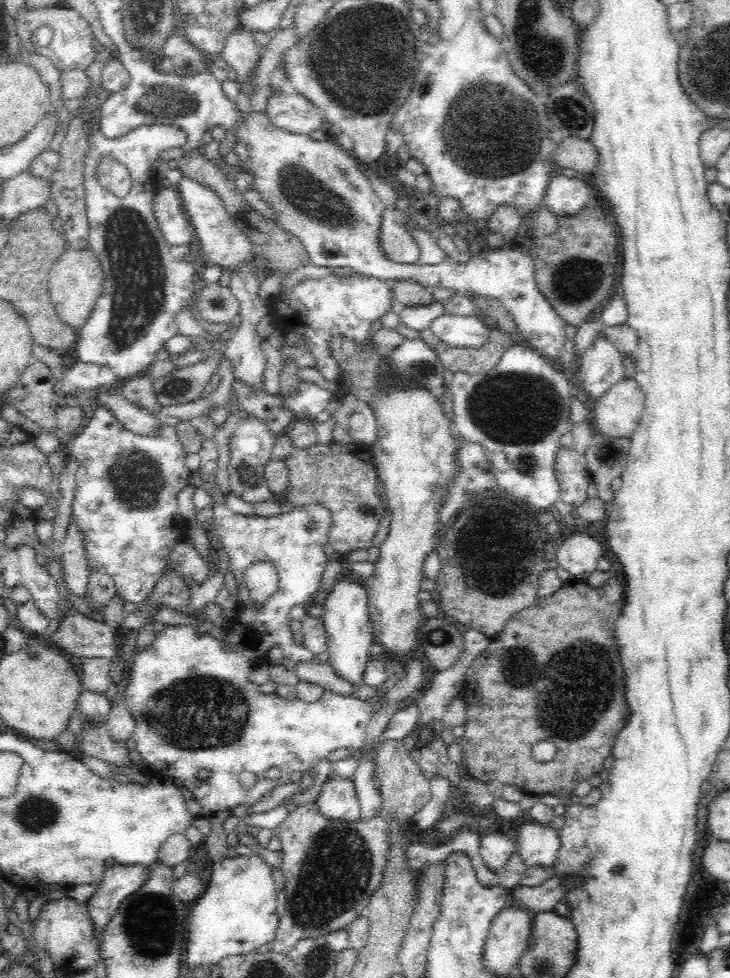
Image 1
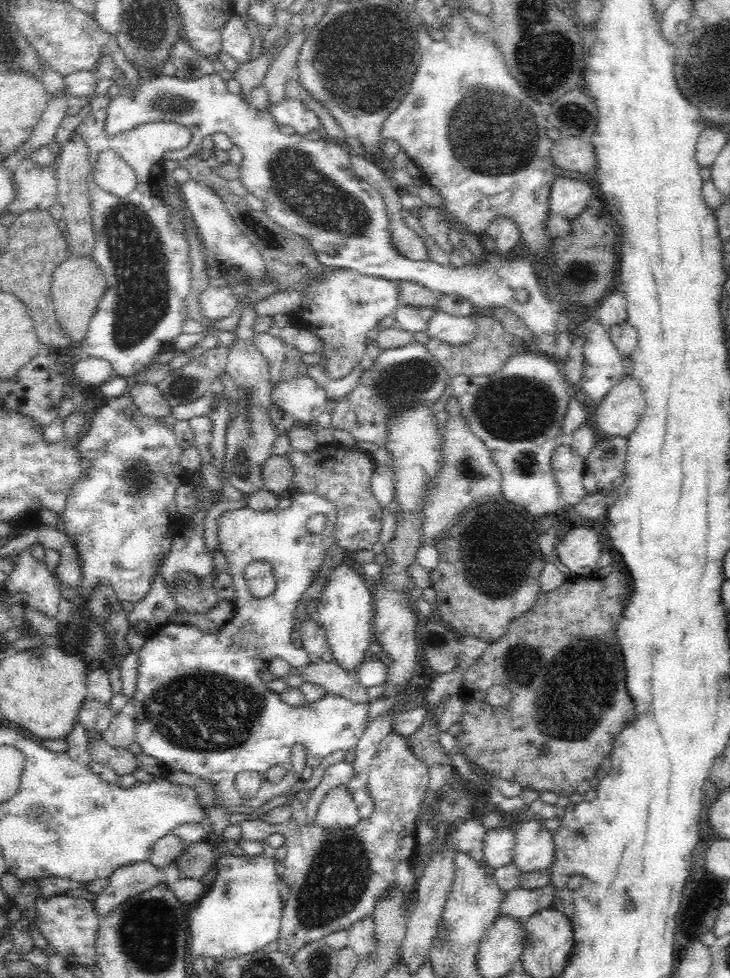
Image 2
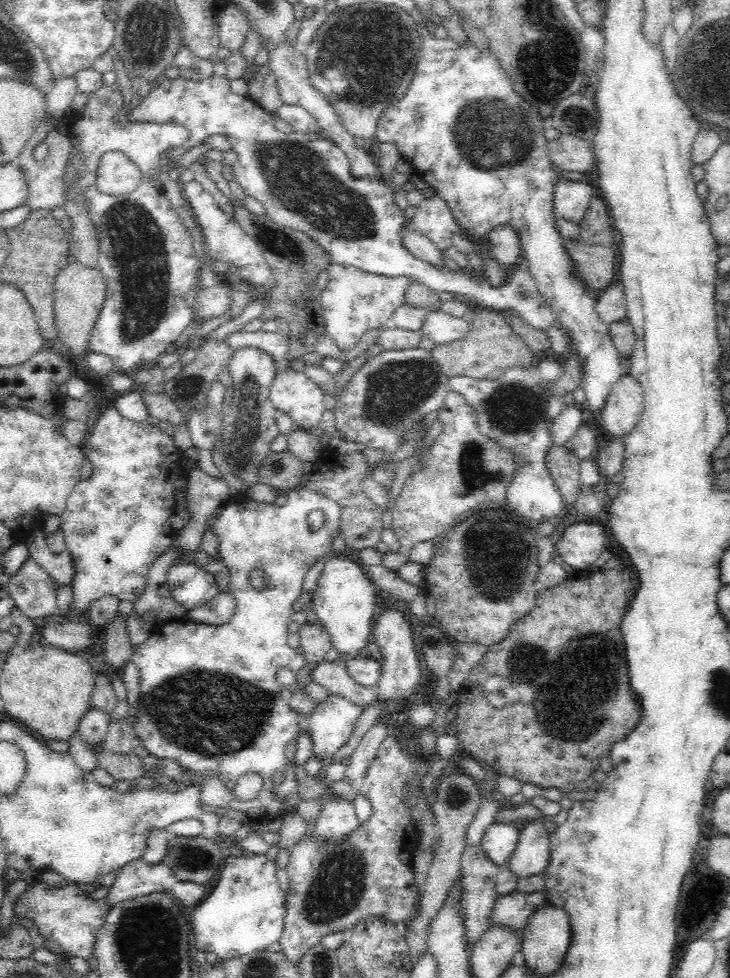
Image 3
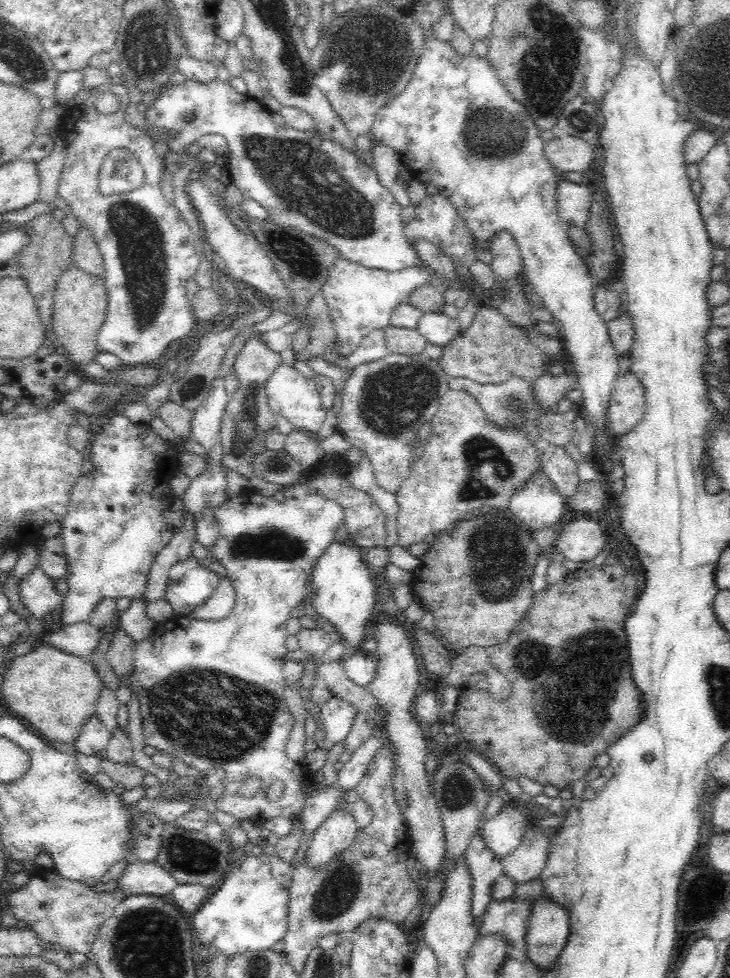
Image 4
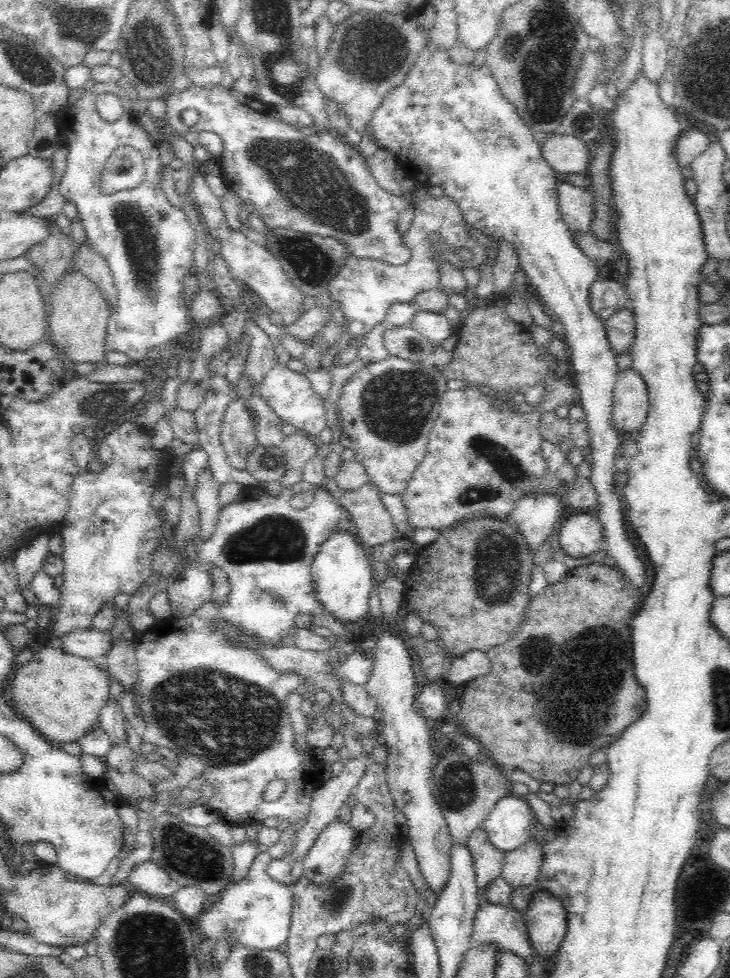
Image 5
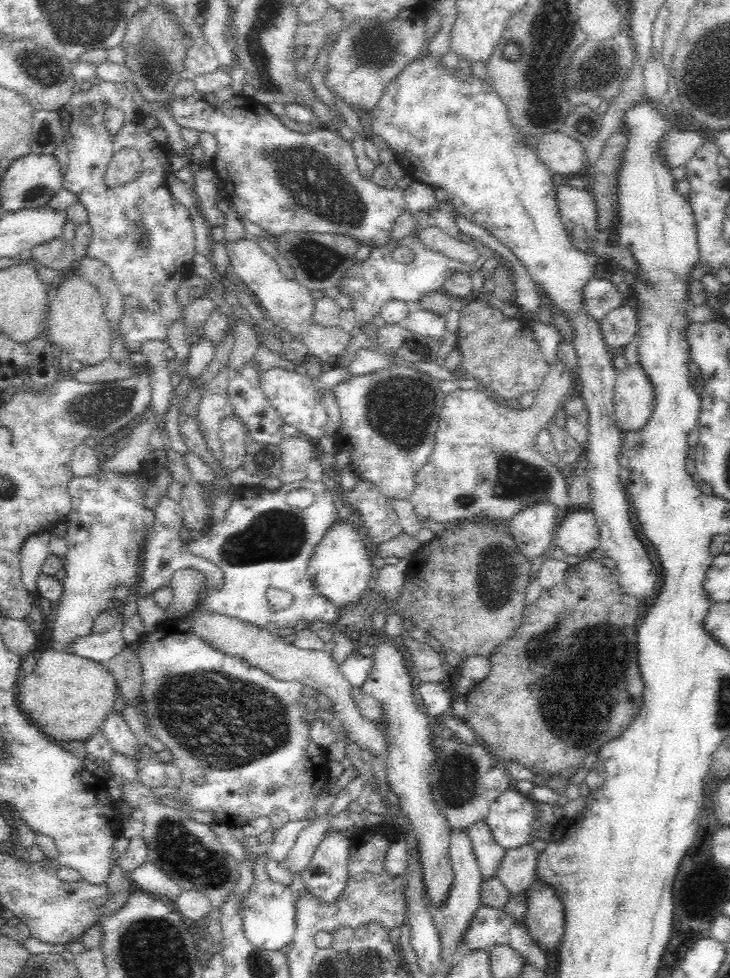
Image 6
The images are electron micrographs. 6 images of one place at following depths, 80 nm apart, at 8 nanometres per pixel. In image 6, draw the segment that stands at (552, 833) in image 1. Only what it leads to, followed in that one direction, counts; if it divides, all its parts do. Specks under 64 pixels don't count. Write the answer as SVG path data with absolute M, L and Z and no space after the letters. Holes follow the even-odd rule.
M530 844L507 849L495 876L500 879L510 897L518 896L532 887L537 879L538 854Z

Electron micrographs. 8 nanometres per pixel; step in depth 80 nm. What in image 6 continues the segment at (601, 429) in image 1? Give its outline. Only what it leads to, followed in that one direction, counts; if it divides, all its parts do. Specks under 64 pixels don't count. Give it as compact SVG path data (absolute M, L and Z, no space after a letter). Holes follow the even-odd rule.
M628 363L616 372L613 401L618 429L641 430L648 425L656 397L652 381L640 363Z

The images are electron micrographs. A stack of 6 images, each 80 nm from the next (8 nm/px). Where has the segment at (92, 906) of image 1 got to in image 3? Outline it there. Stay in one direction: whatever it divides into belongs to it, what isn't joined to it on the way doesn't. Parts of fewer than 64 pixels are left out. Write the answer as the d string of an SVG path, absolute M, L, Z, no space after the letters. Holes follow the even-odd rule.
M142 858L134 859L117 871L107 900L114 906L153 892L170 893L176 883L170 867L162 863L150 864Z

